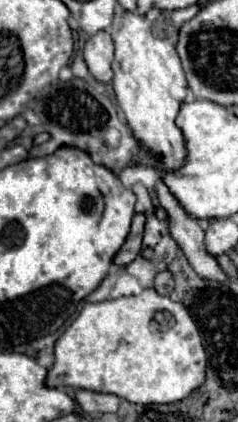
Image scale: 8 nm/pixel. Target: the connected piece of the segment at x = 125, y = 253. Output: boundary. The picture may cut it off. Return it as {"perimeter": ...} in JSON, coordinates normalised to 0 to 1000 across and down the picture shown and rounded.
{"perimeter":[[[576,505],[559,514],[559,533],[550,533],[550,547],[534,557],[534,571],[517,576],[517,585],[492,595],[492,604],[475,609],[475,623],[483,628],[508,628],[525,633],[534,623],[550,623],[576,600],[592,595],[592,562],[601,562],[601,538],[609,538],[609,509]]]}

